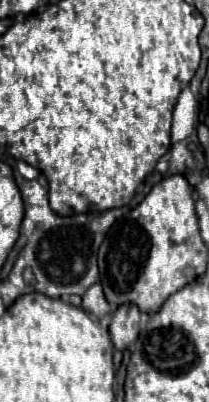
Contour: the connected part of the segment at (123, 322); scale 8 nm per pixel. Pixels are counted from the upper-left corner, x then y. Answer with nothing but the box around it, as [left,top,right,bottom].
[109,305,139,349]

